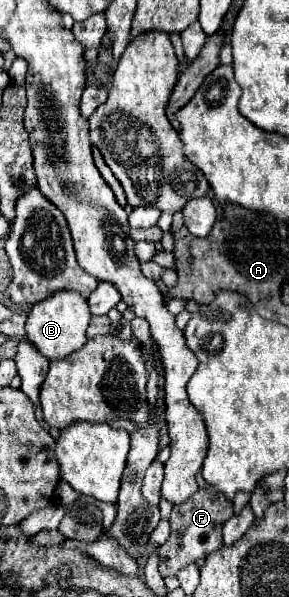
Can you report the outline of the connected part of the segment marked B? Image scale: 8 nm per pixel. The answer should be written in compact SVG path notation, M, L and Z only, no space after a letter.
M56 292L32 306L26 322L26 338L48 360L62 360L86 344L86 328L90 324L88 302L78 292Z

